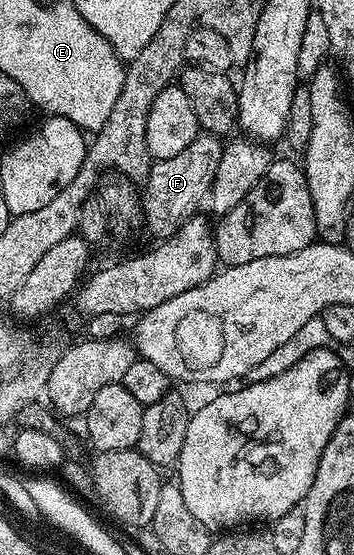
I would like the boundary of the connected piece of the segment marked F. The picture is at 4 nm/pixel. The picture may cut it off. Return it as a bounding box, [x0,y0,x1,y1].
[139,132,223,240]

